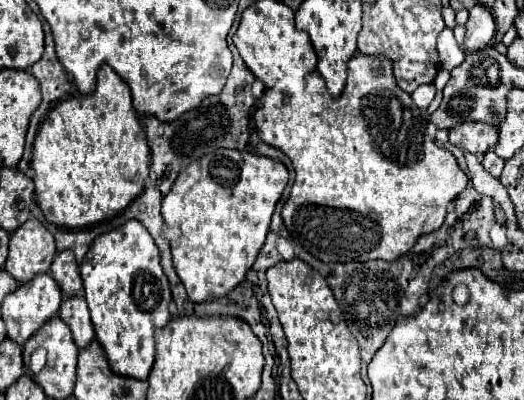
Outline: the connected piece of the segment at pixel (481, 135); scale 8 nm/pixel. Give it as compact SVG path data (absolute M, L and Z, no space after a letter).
M462 123L450 129L448 137L450 137L450 143L460 147L462 151L484 155L498 141L498 131L488 123Z

